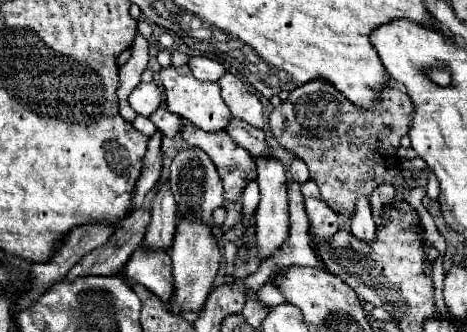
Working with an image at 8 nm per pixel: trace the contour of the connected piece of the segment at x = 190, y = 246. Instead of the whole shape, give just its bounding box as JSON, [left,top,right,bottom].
[167,223,221,315]

